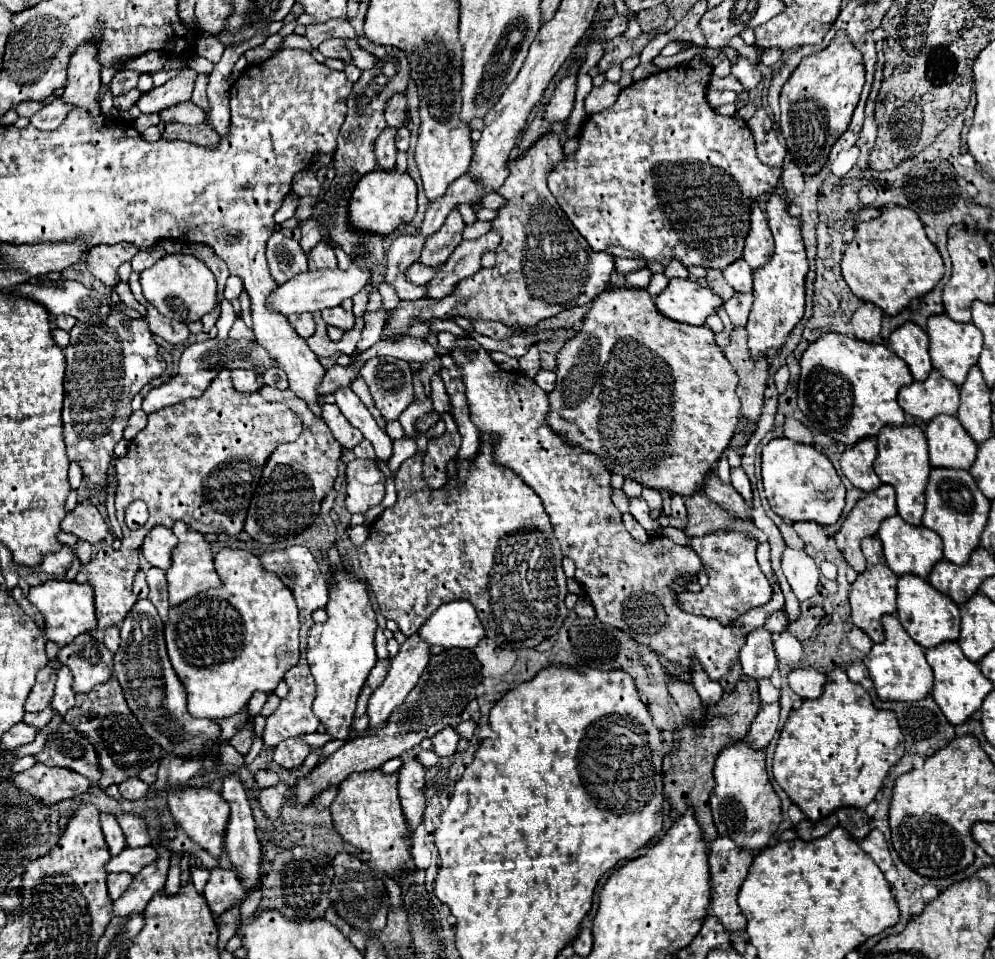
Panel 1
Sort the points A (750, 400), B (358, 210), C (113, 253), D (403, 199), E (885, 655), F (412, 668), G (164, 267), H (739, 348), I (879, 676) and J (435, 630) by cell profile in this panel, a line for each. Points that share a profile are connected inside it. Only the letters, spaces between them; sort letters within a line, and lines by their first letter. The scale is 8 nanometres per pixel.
A H
B D
C
E I
F
G
J

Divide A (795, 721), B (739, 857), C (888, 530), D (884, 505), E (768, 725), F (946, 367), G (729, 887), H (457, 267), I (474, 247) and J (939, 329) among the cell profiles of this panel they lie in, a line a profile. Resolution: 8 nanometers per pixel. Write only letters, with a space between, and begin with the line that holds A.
A
B G
C
D
E
F J
H I

